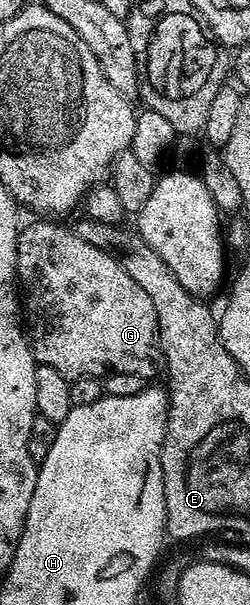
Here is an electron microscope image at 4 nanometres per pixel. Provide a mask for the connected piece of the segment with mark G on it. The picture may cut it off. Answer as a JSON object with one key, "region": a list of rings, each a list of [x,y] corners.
{"region":[[[52,219],[32,220],[36,221],[30,222],[25,229],[23,226],[16,235],[16,275],[22,290],[22,317],[26,322],[28,347],[37,362],[54,367],[54,371],[69,379],[100,379],[109,373],[151,379],[159,369],[161,372],[158,326],[150,295],[146,295],[146,291],[142,291],[142,287],[126,275],[120,263],[110,254],[98,251],[94,243],[86,243],[86,239],[78,236],[69,226],[67,229],[64,225],[55,225]]]}

